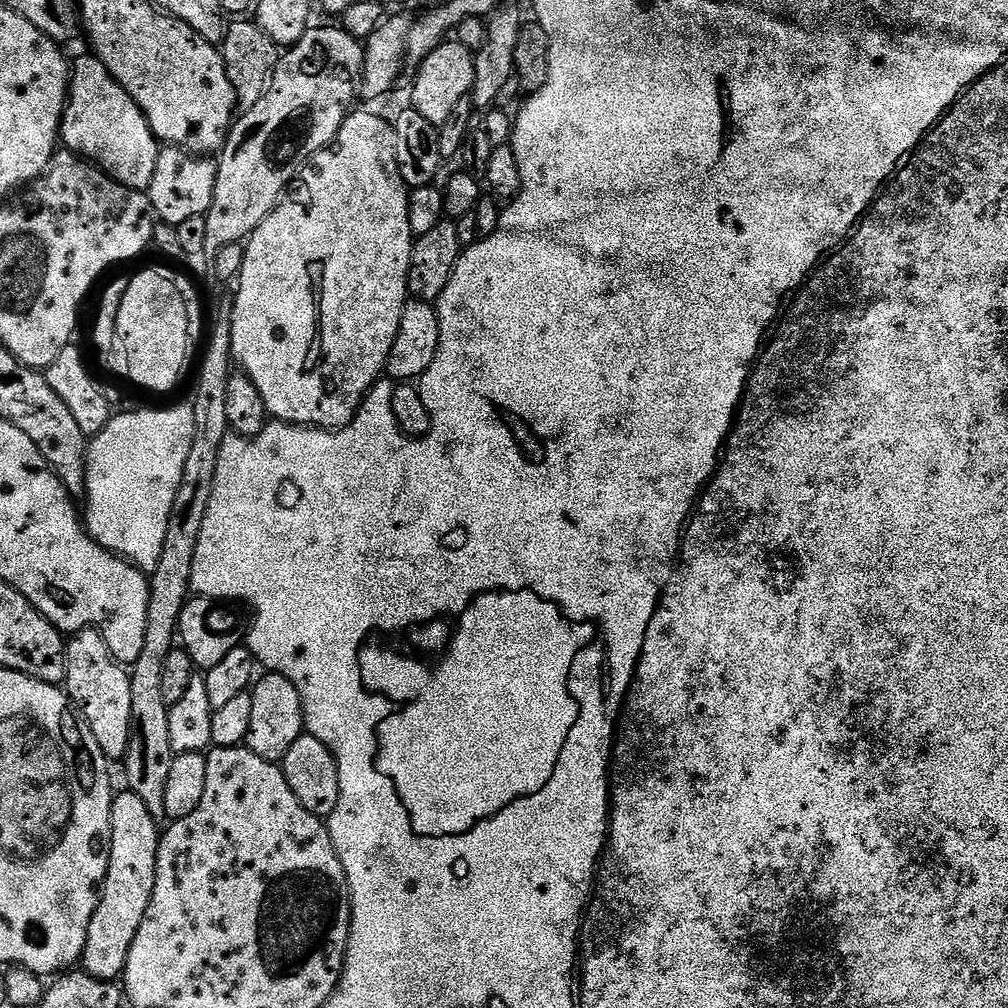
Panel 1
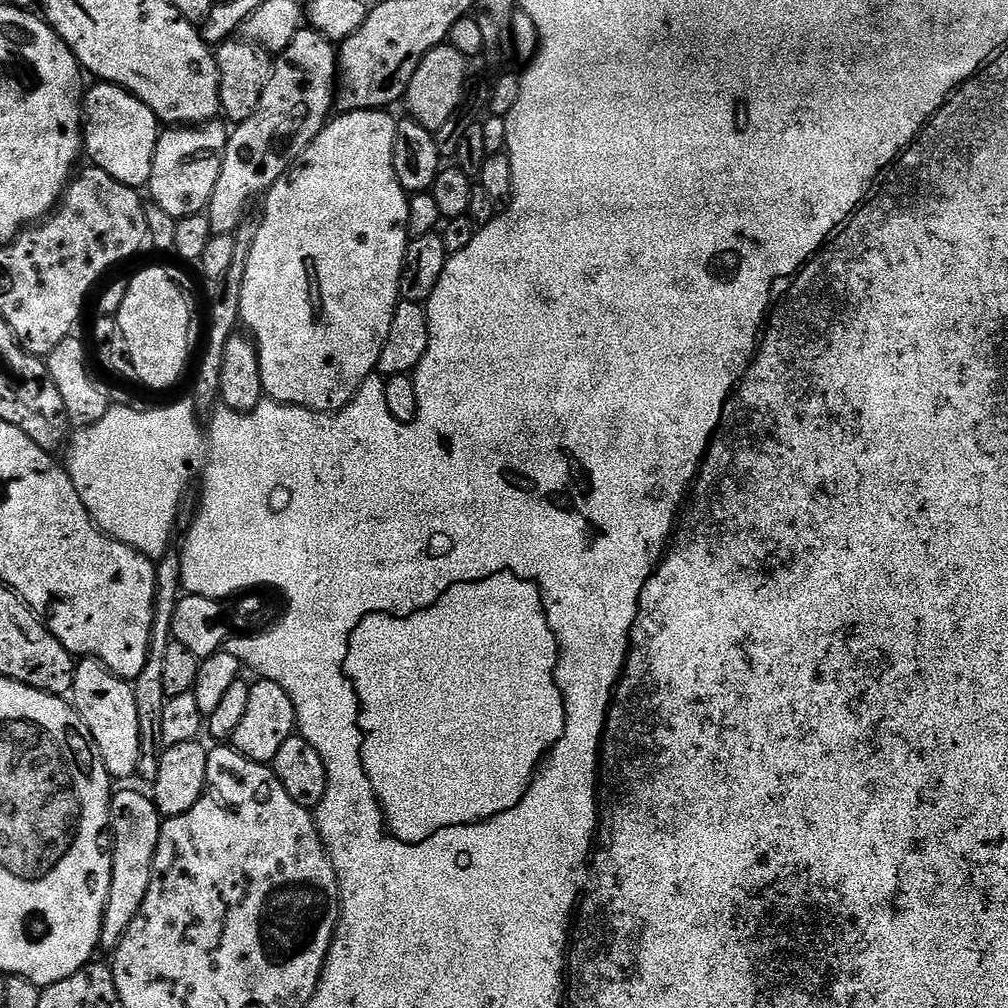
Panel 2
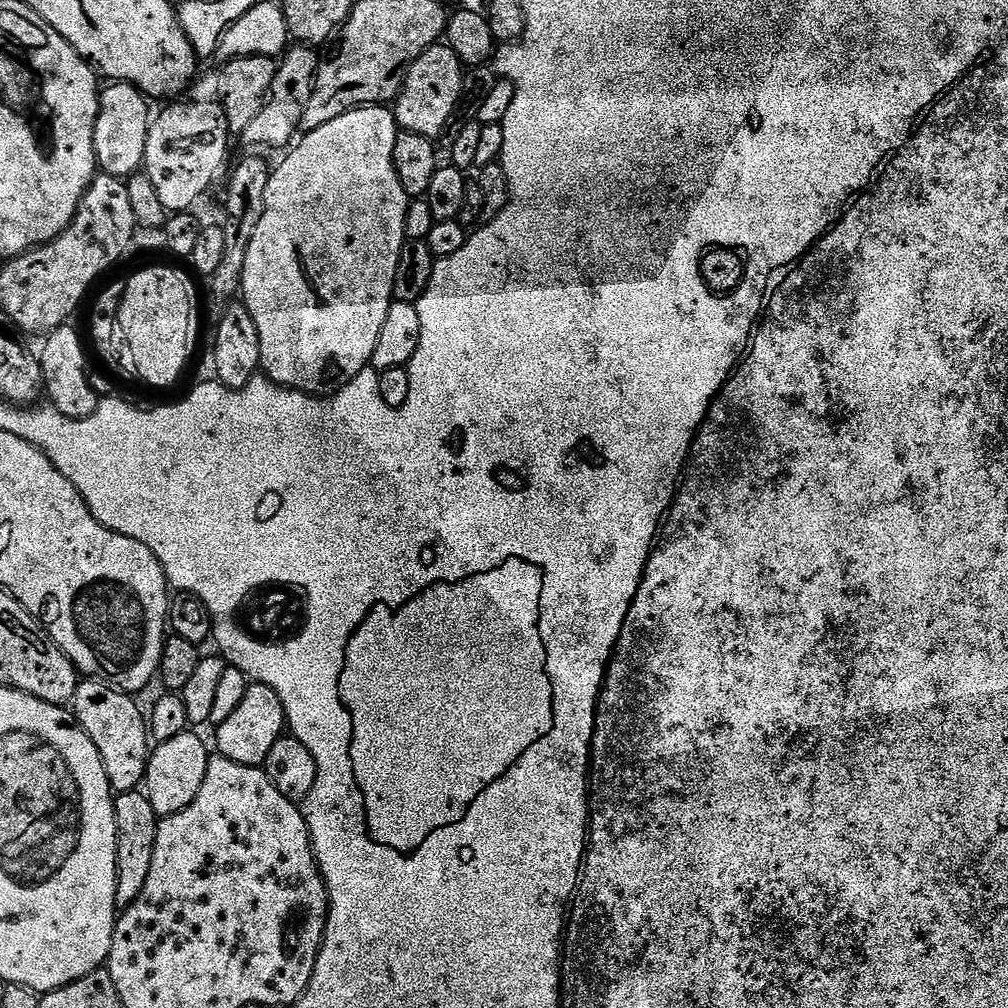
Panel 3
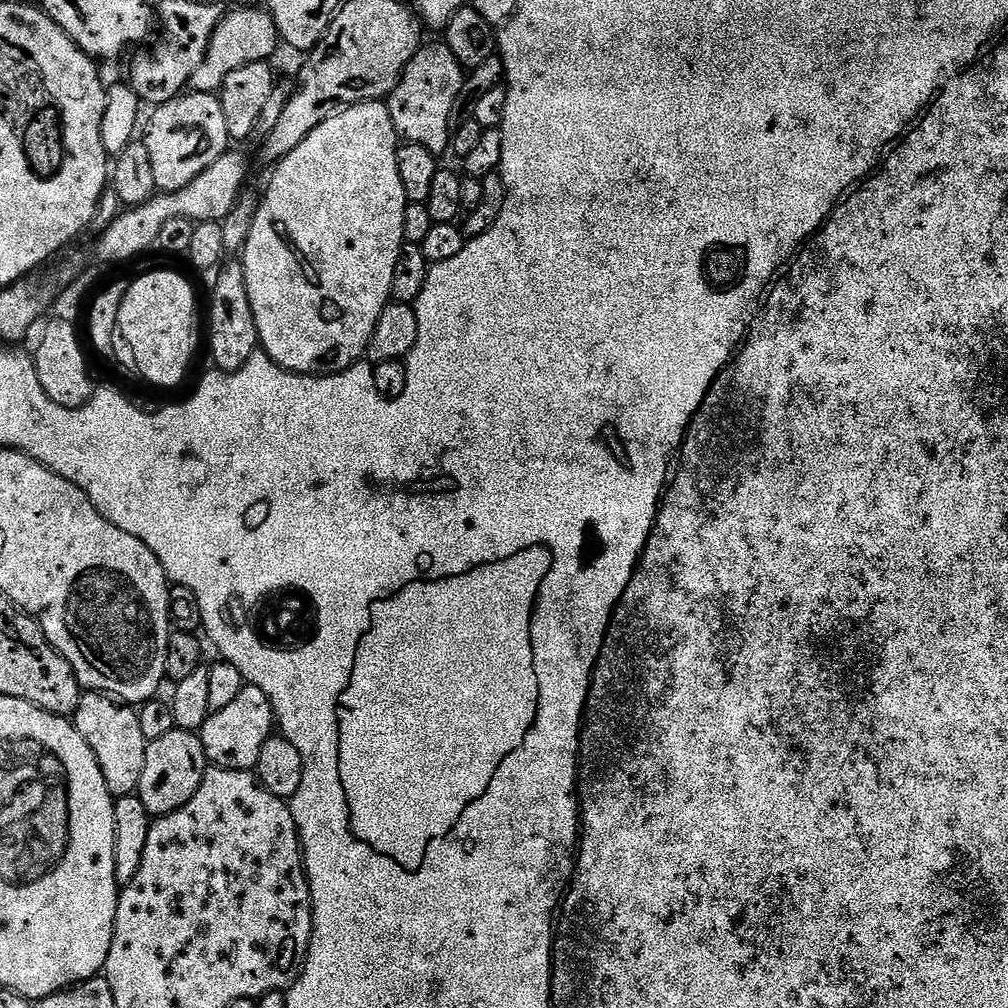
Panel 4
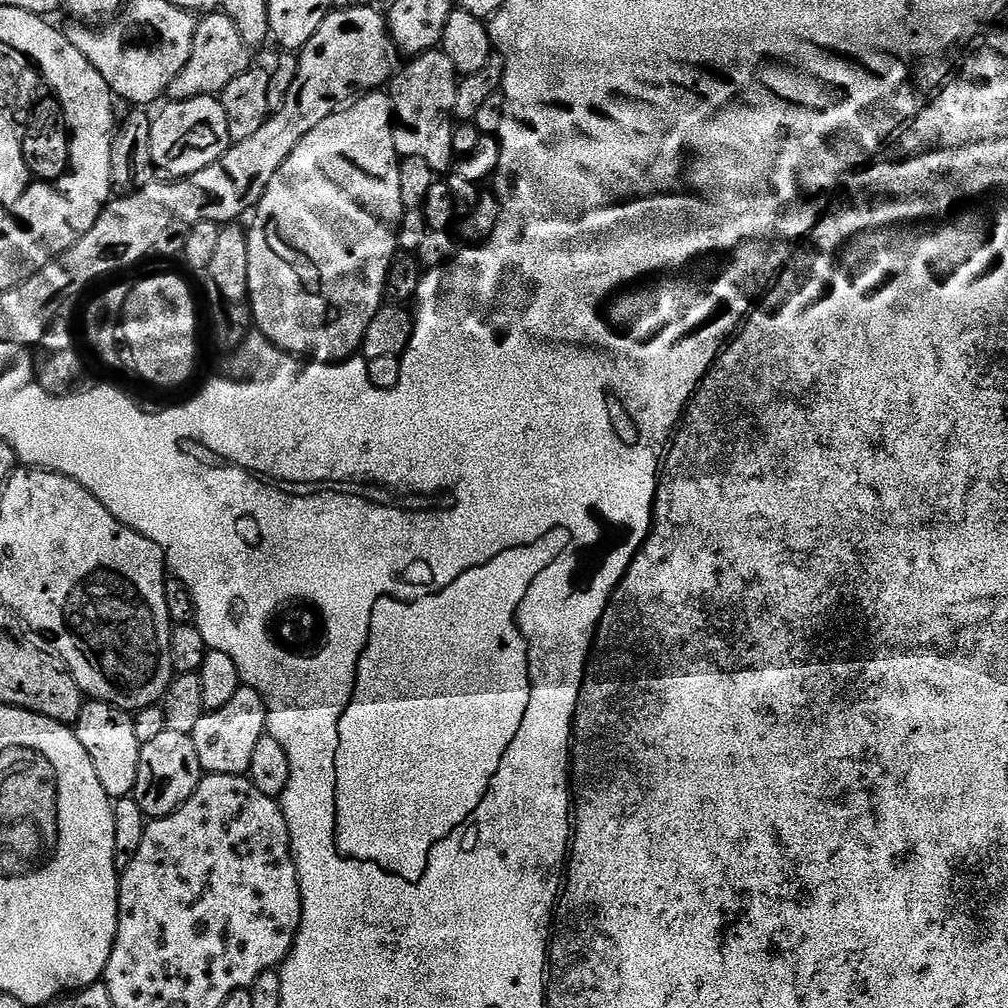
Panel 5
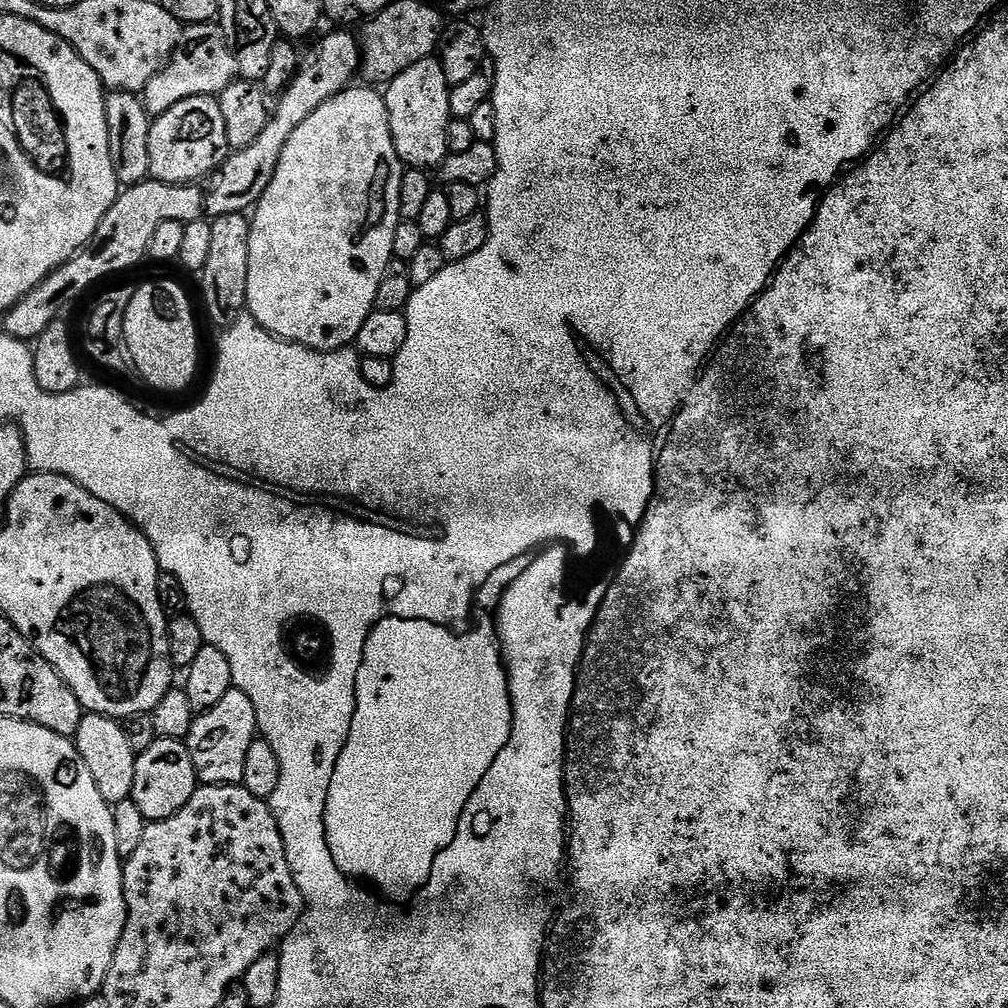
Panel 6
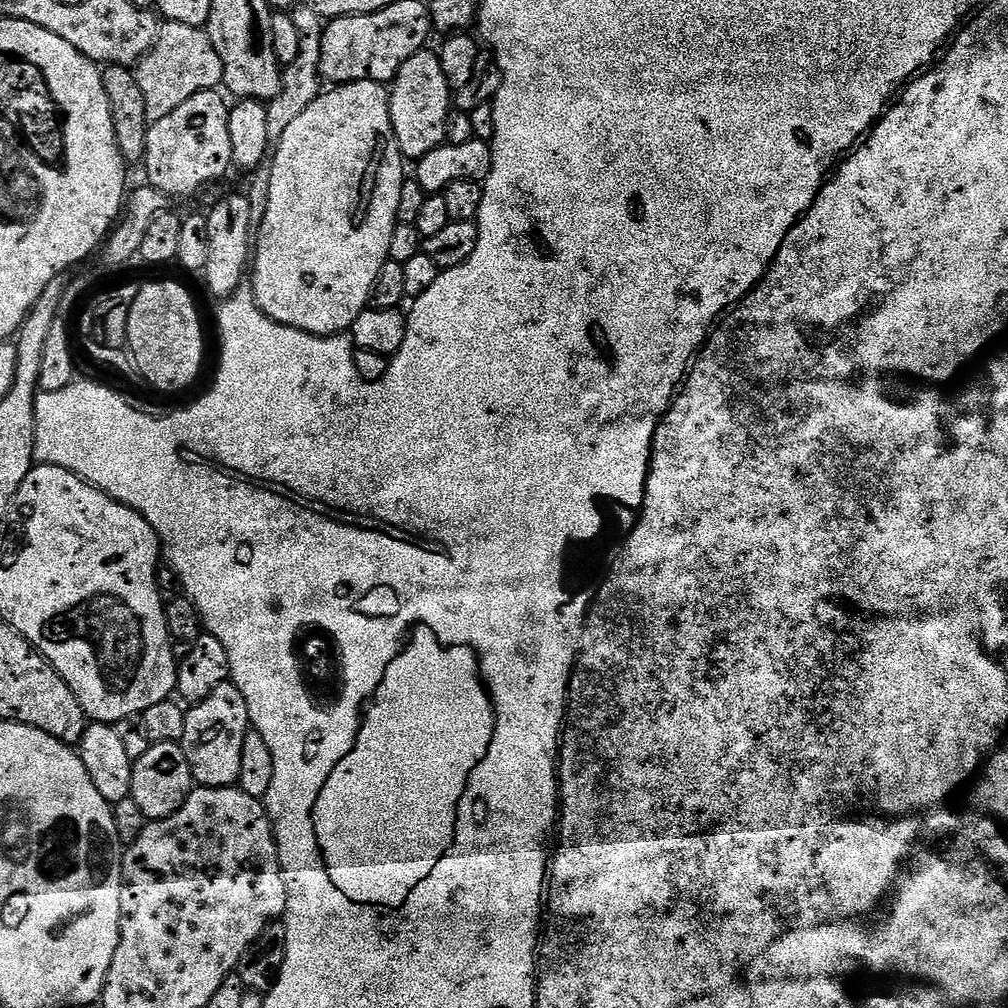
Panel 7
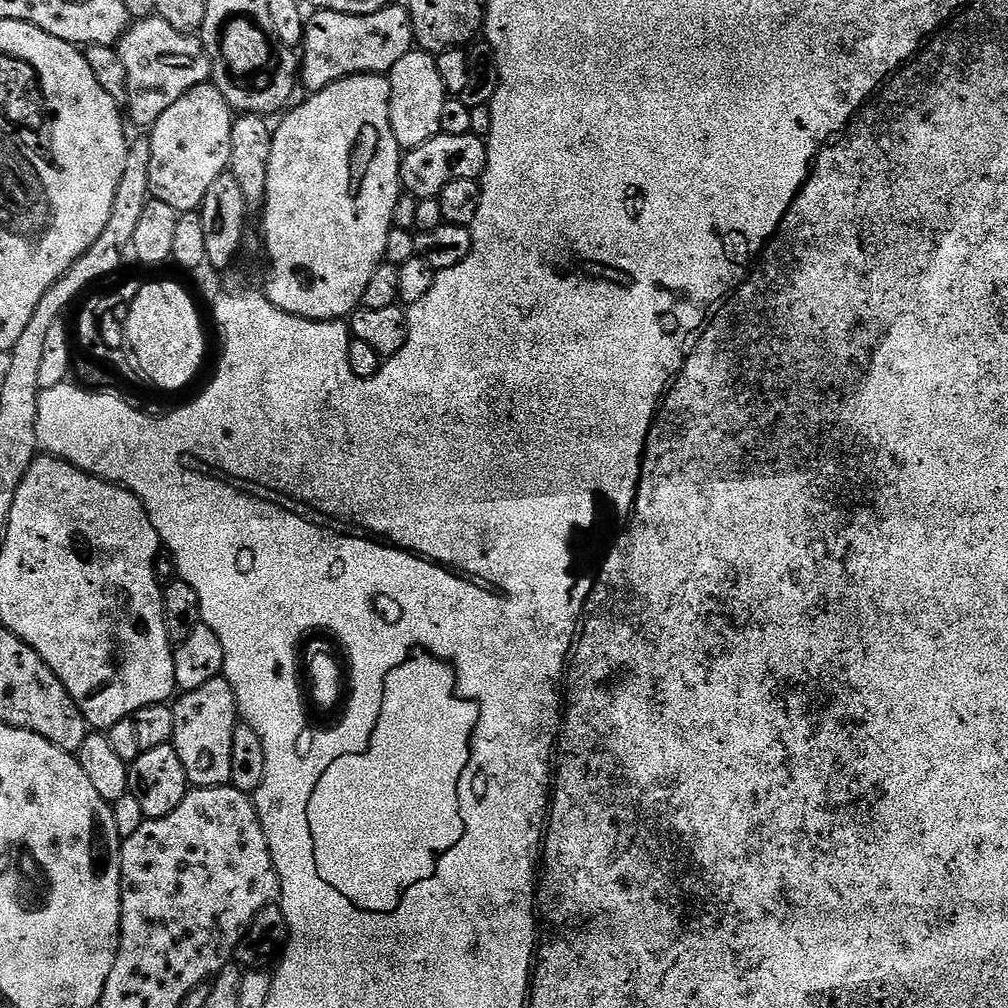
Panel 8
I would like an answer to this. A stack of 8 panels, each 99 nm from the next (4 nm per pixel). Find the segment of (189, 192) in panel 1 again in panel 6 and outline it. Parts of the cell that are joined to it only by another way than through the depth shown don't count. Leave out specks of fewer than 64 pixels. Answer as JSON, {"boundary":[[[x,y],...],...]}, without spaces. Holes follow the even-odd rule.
{"boundary":[[[195,96],[178,102],[170,110],[152,120],[150,130],[150,176],[167,184],[200,182],[224,163],[230,149],[226,138],[226,121],[222,119],[220,102],[216,96]]]}

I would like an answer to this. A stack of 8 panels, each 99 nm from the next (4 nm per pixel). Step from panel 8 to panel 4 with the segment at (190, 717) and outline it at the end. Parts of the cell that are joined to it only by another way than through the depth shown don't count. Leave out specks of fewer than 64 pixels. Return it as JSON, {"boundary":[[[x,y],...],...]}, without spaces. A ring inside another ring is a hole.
{"boundary":[[[246,686],[230,706],[225,706],[223,710],[211,713],[208,721],[199,730],[200,741],[208,755],[209,765],[218,768],[229,768],[239,772],[252,772],[258,762],[258,754],[262,754],[262,746],[268,741],[269,736],[274,732],[274,713],[270,706],[270,698],[262,694],[262,690]]]}

